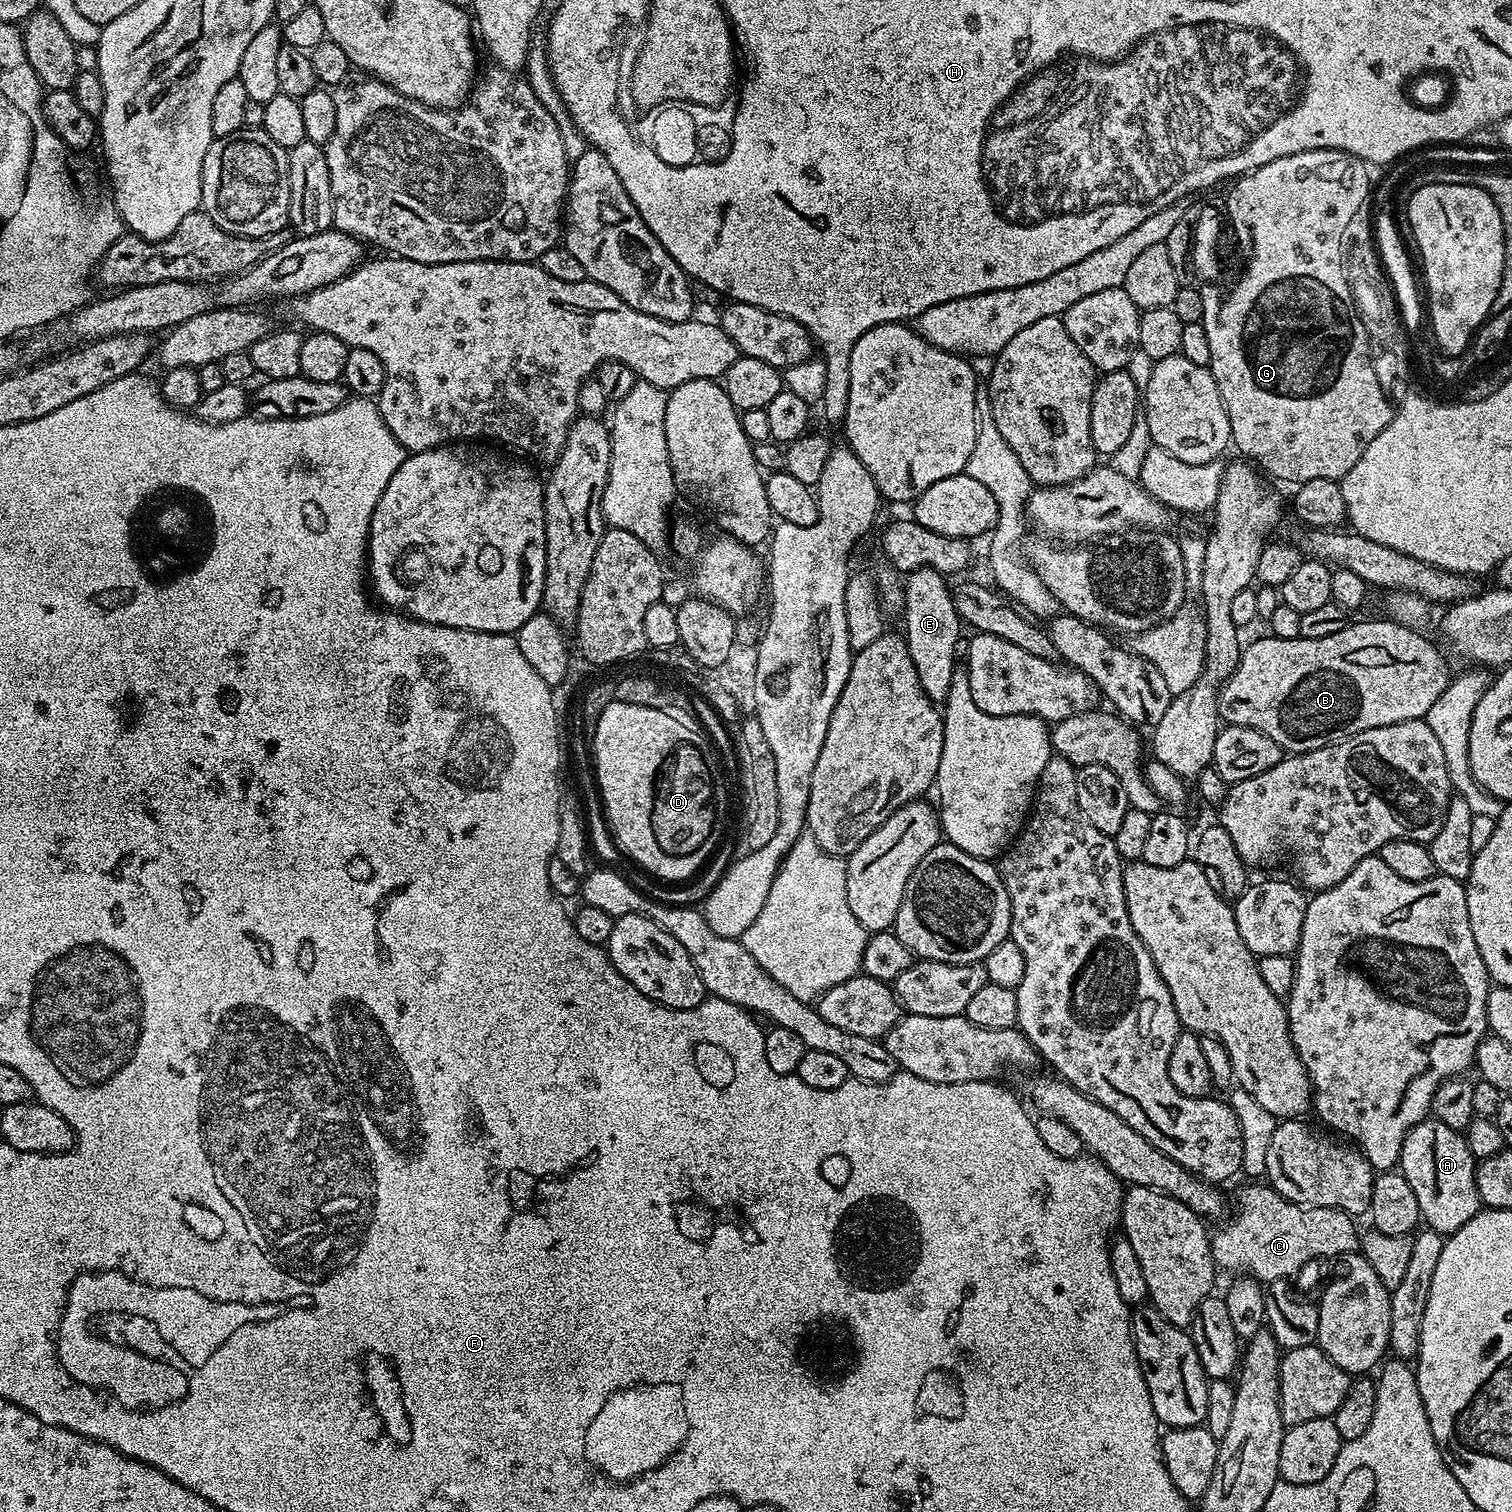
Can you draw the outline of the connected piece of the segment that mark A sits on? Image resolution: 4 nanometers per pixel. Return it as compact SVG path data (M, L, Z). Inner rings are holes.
M1426 1118L1406 1134L1398 1168L1406 1182L1410 1182L1414 1198L1418 1198L1420 1219L1427 1227L1441 1234L1451 1234L1466 1226L1466 1222L1481 1211L1476 1185L1477 1163L1463 1135L1457 1129L1446 1126L1446 1122Z

